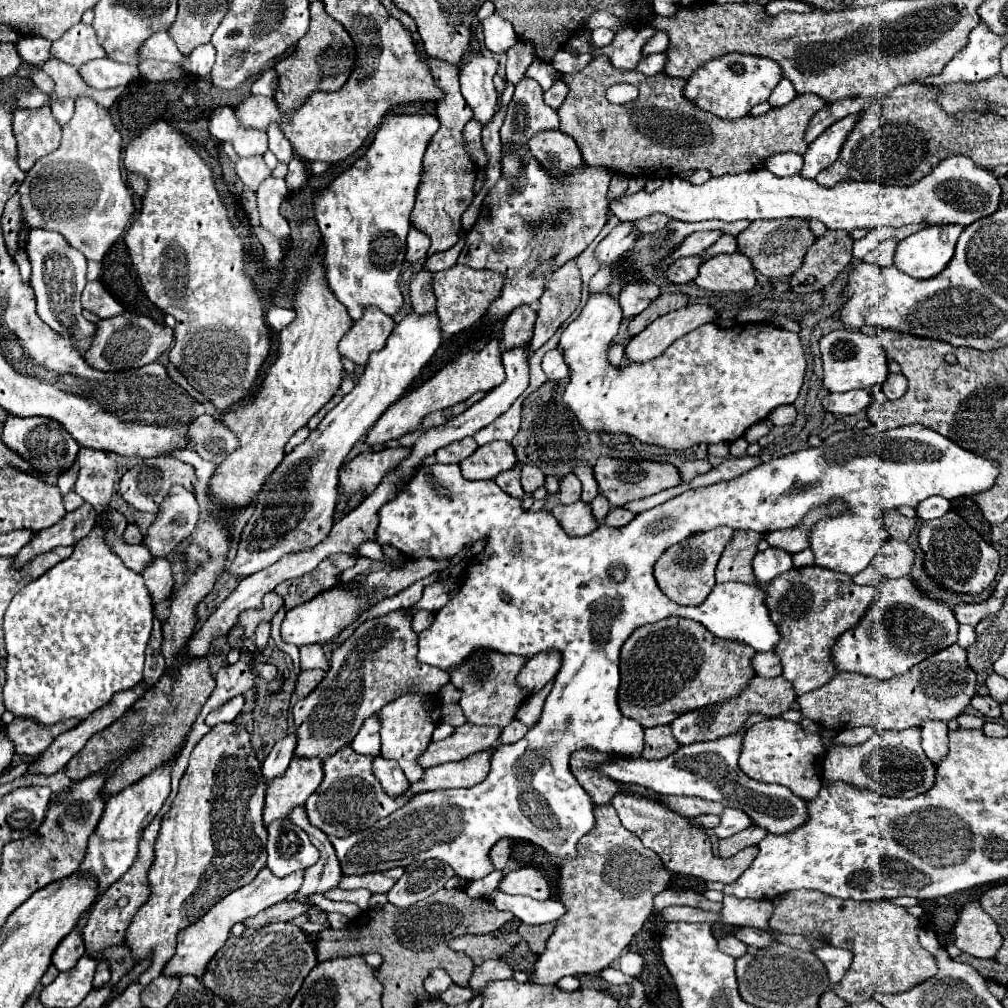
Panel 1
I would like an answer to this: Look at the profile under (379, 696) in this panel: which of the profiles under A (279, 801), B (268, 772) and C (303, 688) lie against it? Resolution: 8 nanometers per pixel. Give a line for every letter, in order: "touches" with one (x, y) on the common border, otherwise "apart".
A: touches (308, 758)
B: touches (296, 741)
C: touches (315, 686)

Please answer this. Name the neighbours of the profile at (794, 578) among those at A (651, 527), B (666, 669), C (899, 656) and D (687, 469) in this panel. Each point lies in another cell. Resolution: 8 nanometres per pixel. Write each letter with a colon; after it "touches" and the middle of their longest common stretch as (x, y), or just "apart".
A: touches (770, 618)
B: apart
C: touches (858, 621)
D: apart

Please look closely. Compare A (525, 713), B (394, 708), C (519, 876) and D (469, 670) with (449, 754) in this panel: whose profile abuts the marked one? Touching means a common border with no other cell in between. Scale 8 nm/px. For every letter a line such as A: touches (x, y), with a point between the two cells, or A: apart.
A: apart
B: touches (420, 755)
C: apart
D: touches (484, 725)

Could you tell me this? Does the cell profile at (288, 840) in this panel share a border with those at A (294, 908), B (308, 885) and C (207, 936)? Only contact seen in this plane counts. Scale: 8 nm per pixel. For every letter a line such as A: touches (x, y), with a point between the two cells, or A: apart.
A: apart
B: touches (309, 839)
C: touches (281, 876)

